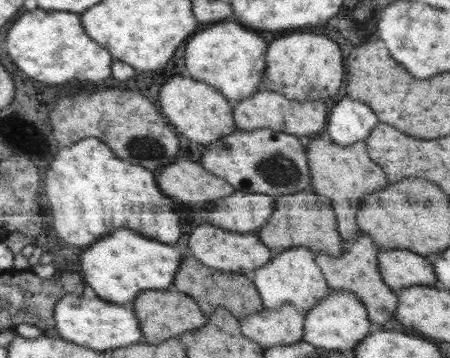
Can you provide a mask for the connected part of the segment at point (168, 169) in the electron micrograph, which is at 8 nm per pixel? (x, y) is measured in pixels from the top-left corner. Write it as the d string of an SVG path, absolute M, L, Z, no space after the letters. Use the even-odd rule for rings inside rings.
M175 160L163 167L157 178L163 194L187 202L187 206L209 207L219 198L231 196L236 190L224 178L211 174L198 160Z

